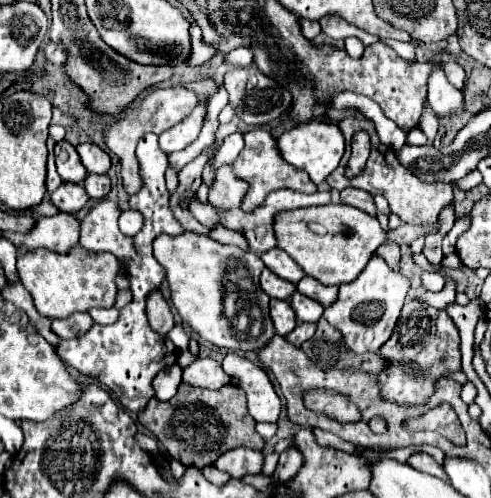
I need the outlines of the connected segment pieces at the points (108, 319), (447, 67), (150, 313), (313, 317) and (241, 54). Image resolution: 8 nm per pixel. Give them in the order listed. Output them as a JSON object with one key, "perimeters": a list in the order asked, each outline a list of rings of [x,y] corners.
{"perimeters":[[[[112,307],[112,309],[90,309],[88,313],[94,319],[94,323],[102,323],[102,325],[110,325],[118,319],[118,309],[116,307]]],[[[442,63],[444,71],[446,71],[446,77],[452,81],[452,85],[456,89],[462,89],[464,85],[464,67],[458,65],[458,63]]],[[[154,291],[152,295],[148,295],[146,300],[146,308],[154,310],[146,310],[150,327],[160,333],[160,335],[166,335],[172,327],[174,327],[174,317],[172,317],[172,311],[168,307],[168,303],[164,301],[162,293],[160,291]]],[[[298,291],[292,295],[290,305],[296,311],[296,317],[300,321],[312,321],[312,323],[316,323],[322,317],[322,311],[324,311],[324,307],[318,301],[314,301],[314,299],[298,293]]],[[[240,47],[240,49],[234,49],[226,55],[226,63],[230,65],[238,65],[238,67],[246,67],[252,63],[252,51]]]]}

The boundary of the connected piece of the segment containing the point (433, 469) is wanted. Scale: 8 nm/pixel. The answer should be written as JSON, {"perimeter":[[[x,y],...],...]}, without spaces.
{"perimeter":[[[415,453],[410,457],[408,463],[410,463],[414,469],[422,471],[422,473],[430,473],[430,475],[434,475],[434,477],[440,477],[440,479],[448,481],[448,475],[444,473],[444,469],[427,453]]]}

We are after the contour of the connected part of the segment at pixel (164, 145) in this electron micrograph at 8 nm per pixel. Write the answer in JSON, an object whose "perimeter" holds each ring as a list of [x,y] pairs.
{"perimeter":[[[200,101],[198,107],[192,111],[190,117],[186,117],[182,123],[174,125],[170,131],[159,135],[159,146],[166,151],[182,151],[186,149],[200,133],[202,129],[202,119],[204,119],[204,113],[206,113],[206,103]]]}

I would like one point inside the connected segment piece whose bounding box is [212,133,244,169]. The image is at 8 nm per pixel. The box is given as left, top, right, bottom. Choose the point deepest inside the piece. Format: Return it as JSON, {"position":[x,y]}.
{"position":[233,145]}

